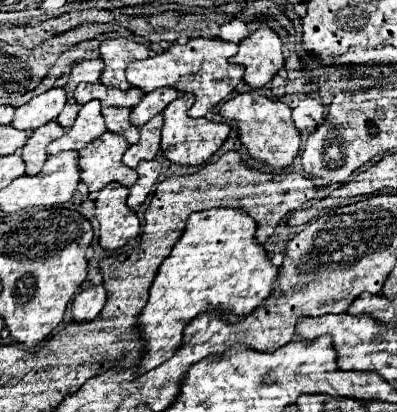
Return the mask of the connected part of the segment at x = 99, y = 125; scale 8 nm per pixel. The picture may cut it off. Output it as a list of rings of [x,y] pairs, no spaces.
[[[90,100],[80,108],[74,126],[70,130],[66,130],[66,134],[62,138],[48,144],[46,152],[58,154],[62,150],[82,150],[82,148],[86,148],[86,144],[90,144],[92,140],[102,136],[106,130],[108,128],[100,114],[100,102]]]

